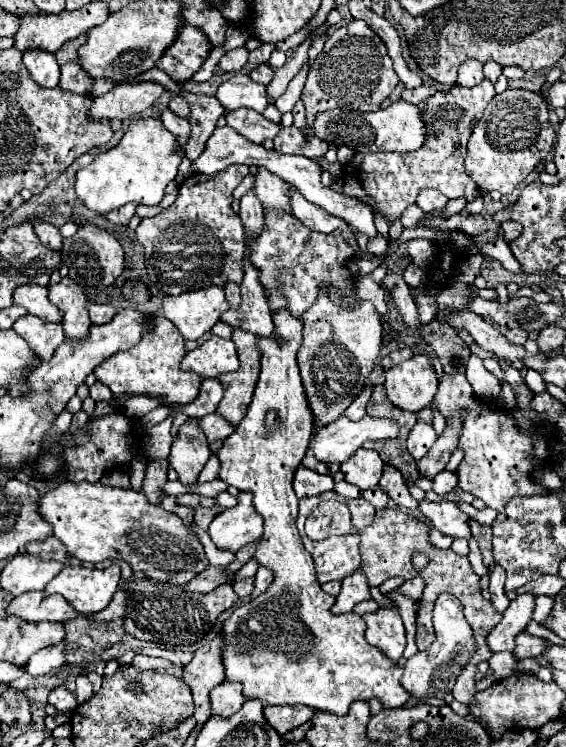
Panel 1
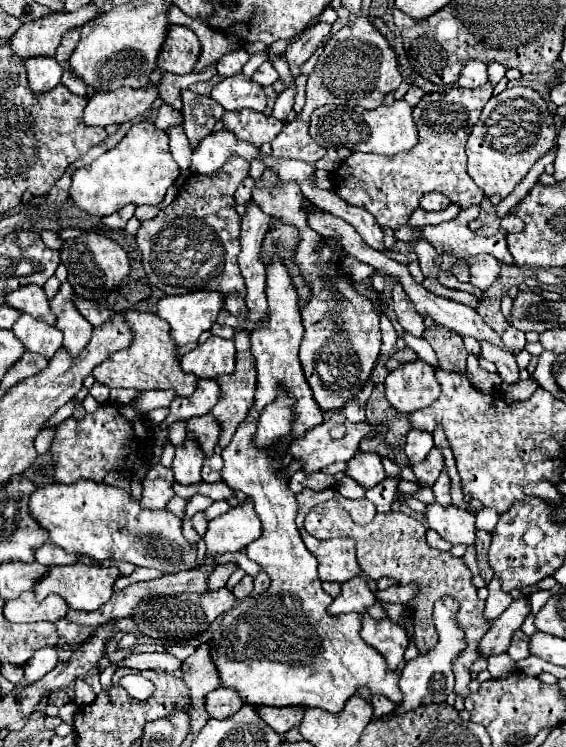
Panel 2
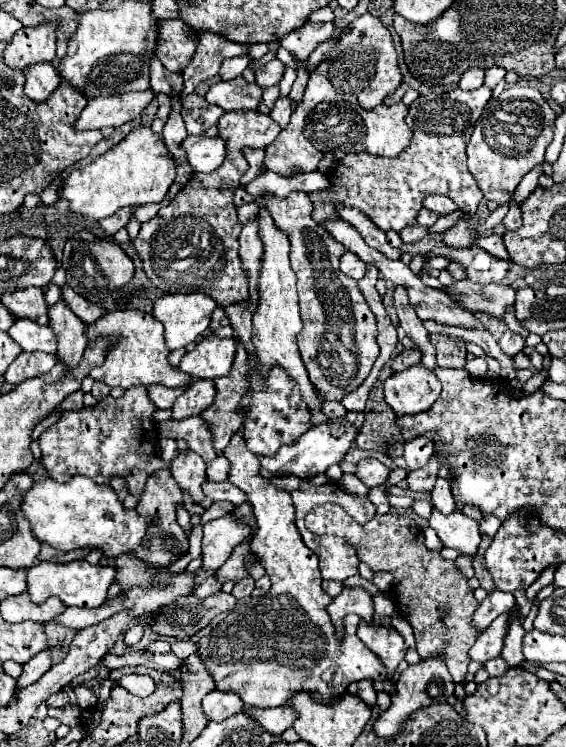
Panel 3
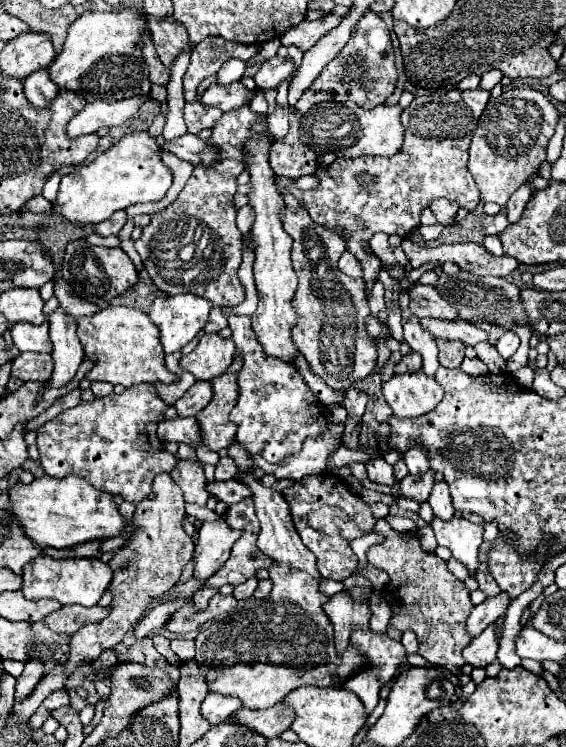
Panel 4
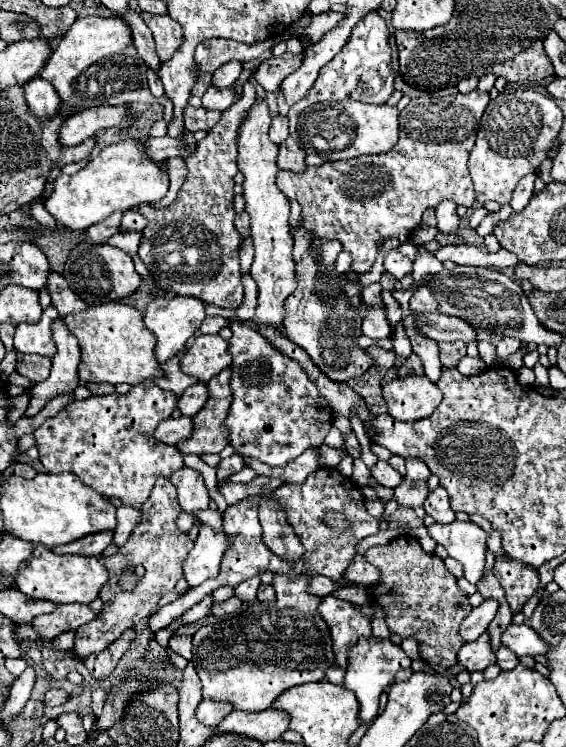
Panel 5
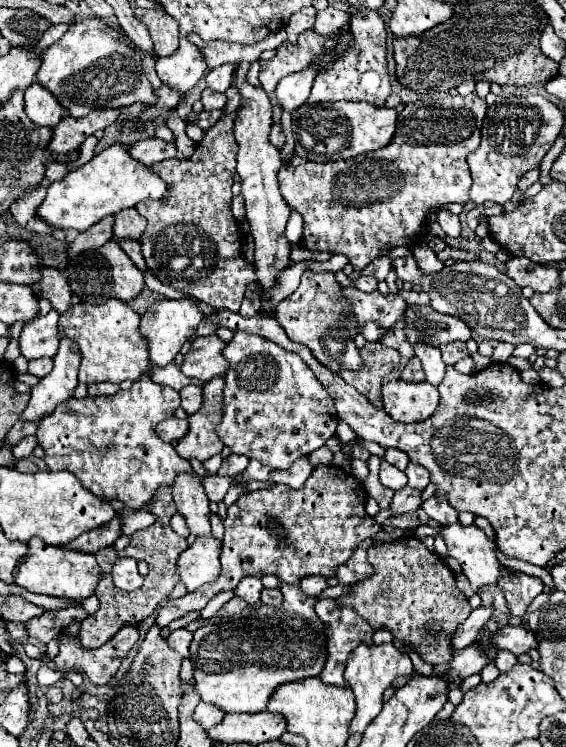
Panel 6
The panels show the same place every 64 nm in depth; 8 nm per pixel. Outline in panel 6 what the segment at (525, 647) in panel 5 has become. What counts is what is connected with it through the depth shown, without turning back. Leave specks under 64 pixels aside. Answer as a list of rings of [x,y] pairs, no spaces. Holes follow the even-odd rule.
[[[504,626],[498,632],[494,632],[490,640],[496,650],[510,650],[516,656],[538,646],[534,634],[522,626]]]

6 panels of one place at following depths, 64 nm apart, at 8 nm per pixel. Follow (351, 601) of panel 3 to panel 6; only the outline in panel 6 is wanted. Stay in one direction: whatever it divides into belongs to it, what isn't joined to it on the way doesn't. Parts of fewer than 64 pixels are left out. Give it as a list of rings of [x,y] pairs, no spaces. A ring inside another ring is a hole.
[[[318,600],[316,602],[316,614],[318,618],[322,620],[324,624],[324,634],[326,634],[326,646],[328,646],[328,658],[326,658],[326,664],[320,672],[320,680],[324,684],[334,684],[334,686],[342,686],[346,688],[346,680],[344,680],[344,670],[346,670],[346,662],[348,662],[348,656],[354,652],[356,646],[360,644],[374,644],[372,642],[372,634],[374,630],[370,628],[370,624],[360,618],[350,606],[342,606],[342,604],[336,604],[336,600]]]

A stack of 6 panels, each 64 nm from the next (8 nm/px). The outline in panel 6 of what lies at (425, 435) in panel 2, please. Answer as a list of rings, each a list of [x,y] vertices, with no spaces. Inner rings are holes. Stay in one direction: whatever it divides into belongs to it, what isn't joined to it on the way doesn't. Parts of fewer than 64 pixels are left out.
[[[408,464],[408,468],[404,470],[408,476],[408,486],[416,488],[416,490],[424,490],[428,486],[428,470],[418,466],[418,464]]]

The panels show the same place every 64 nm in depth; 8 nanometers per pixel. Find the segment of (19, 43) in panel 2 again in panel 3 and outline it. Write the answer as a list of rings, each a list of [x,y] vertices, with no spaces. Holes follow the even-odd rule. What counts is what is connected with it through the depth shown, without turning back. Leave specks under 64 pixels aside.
[[[40,24],[36,28],[22,28],[8,42],[4,50],[4,64],[8,68],[26,70],[36,62],[50,62],[56,58],[56,24]]]

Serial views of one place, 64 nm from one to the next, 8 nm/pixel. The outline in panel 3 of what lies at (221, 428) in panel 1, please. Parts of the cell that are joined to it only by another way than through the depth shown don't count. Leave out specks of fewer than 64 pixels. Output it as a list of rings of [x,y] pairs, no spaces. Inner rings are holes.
[[[190,416],[184,420],[166,420],[164,424],[158,426],[158,436],[172,440],[186,440],[190,450],[200,454],[206,464],[218,456],[212,448],[208,424],[200,416]]]

